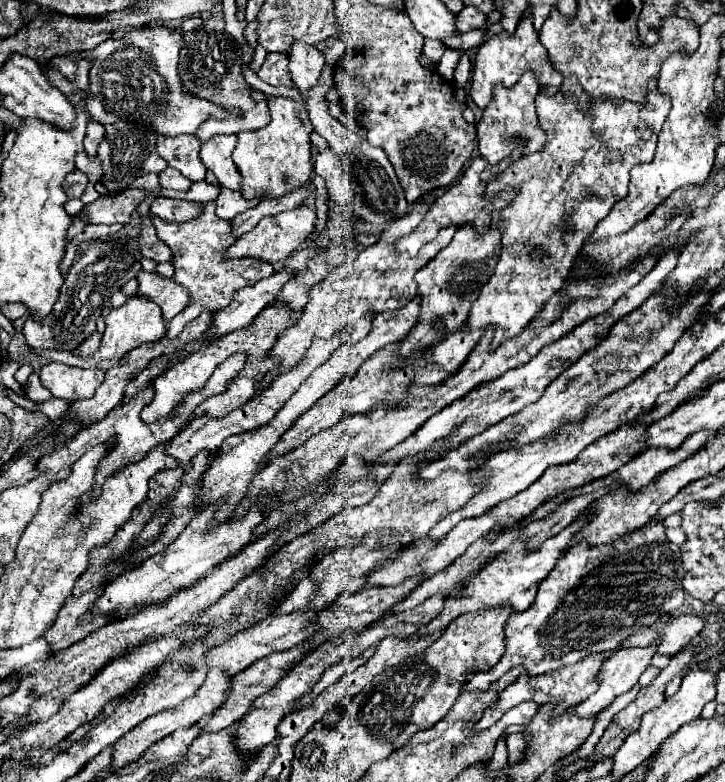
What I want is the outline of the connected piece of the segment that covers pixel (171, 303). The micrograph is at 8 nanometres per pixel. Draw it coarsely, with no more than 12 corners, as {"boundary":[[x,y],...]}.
{"boundary":[[140,270],[138,296],[160,306],[170,322],[188,306],[188,292],[174,280]]}

